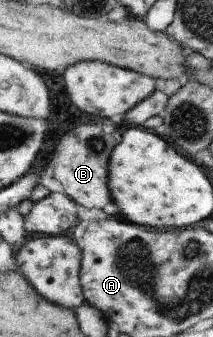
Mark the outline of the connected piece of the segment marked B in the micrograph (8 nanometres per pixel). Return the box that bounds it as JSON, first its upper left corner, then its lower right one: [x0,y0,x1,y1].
[51,123,119,209]

